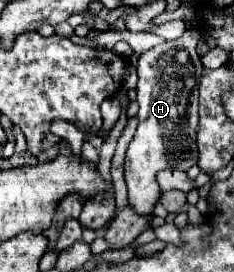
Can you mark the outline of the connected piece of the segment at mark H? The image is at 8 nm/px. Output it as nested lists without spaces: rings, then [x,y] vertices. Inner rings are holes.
[[[185,31],[179,39],[165,41],[137,59],[137,131],[129,143],[125,155],[125,181],[129,189],[129,203],[141,215],[153,211],[153,205],[161,197],[161,189],[155,181],[161,169],[181,169],[187,171],[197,165],[197,97],[199,81],[203,75],[203,63],[197,55],[199,31]]]

